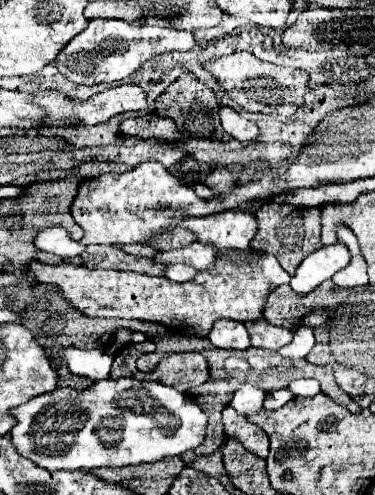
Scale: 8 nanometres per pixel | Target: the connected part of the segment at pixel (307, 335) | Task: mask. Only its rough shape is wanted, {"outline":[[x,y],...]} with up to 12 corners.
{"outline":[[299,327],[283,357],[303,359],[315,345],[313,329]]}

